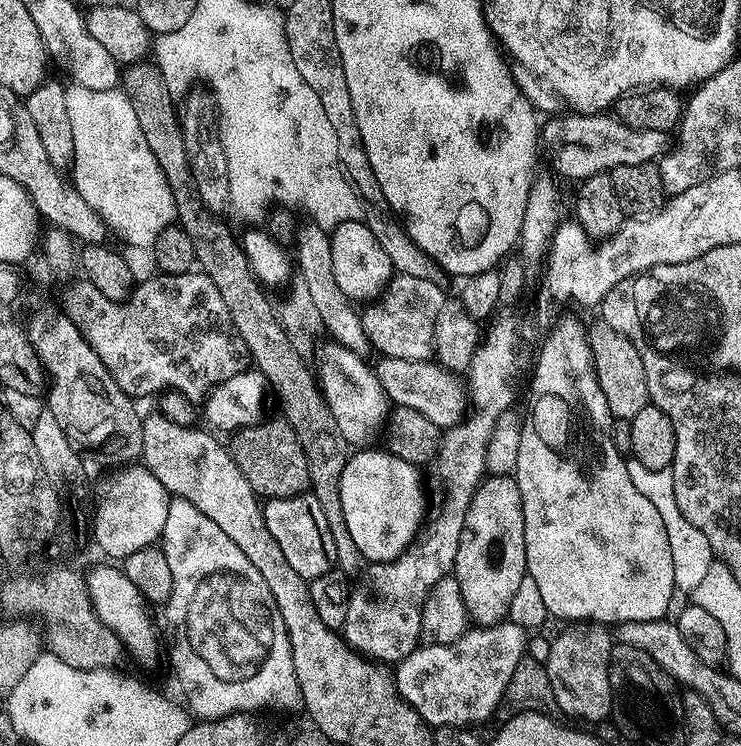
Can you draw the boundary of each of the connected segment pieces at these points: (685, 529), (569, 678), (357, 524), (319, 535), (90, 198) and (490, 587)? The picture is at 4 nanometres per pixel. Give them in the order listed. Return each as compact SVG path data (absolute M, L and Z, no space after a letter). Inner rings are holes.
M629 457L627 459L627 473L630 482L634 483L639 491L654 505L654 510L661 516L662 524L666 529L666 536L670 543L670 554L674 565L675 586L679 593L692 594L699 584L706 578L712 563L715 563L715 552L706 539L706 534L694 526L681 511L678 510L677 496L674 494L673 472L666 470L649 470L642 462Z
M572 622L565 628L568 629L558 633L551 641L546 663L548 681L553 686L560 711L576 720L607 721L614 712L608 673L612 664L613 633L605 625L595 622Z
M356 450L349 455L348 461L346 462L346 470L342 470L342 482L340 483L340 493L342 494L342 514L346 518L346 530L350 530L350 538L354 538L354 546L358 546L360 553L371 561L371 563L384 564L387 560L398 559L398 557L408 549L408 545L416 539L416 533L419 532L422 527L426 507L424 508L424 498L420 486L421 469L410 462L402 462L402 458L390 454L387 450L379 450L380 452L360 451L364 450Z
M301 494L299 496L287 496L277 500L269 499L262 508L266 530L274 534L274 542L282 549L282 555L286 557L286 562L290 562L291 568L298 573L301 578L311 582L322 574L333 571L336 568L336 547L334 537L330 535L330 525L326 523L326 514L322 514L322 506L318 503L318 498L311 494Z
M72 84L66 94L66 110L74 130L72 183L80 189L82 198L103 215L111 229L120 228L126 243L151 249L158 234L173 227L176 207L174 194L170 194L166 178L160 172L160 157L152 155L145 142L127 92L95 92L81 84Z
M489 475L480 483L470 502L454 569L469 617L480 626L503 621L522 578L527 574L522 494L518 482L515 475Z

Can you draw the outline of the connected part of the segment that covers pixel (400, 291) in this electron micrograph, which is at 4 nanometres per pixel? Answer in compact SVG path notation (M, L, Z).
M399 274L393 275L379 297L363 310L360 322L364 327L364 339L380 351L381 357L406 358L407 360L427 360L433 355L432 335L434 334L434 318L438 318L438 310L442 310L446 299L445 289L434 282L426 282L426 278L410 278Z

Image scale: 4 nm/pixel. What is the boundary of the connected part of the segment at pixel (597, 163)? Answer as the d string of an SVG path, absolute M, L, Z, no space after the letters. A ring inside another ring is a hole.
M556 114L542 124L542 148L552 155L552 164L568 180L579 182L596 172L618 166L638 166L659 161L669 151L669 133L626 126L612 114Z

